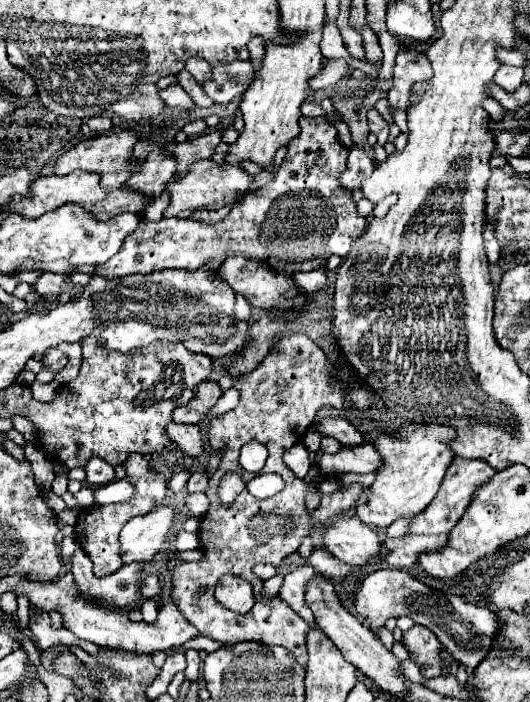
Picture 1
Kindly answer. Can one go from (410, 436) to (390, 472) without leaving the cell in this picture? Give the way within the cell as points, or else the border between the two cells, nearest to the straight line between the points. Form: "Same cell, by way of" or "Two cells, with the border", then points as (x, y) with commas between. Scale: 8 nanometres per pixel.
Same cell, by way of (408, 471), (389, 475)

